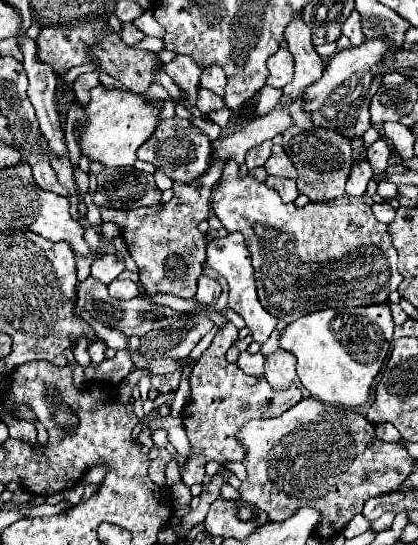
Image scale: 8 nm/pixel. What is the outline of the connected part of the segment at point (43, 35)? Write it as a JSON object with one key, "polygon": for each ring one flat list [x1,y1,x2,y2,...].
{"polygon":[[97,17,95,21,83,21,75,27,61,27,61,25,47,25,41,27,37,37,37,57,53,67,57,75,65,75,75,65,93,63,89,53,97,59,99,69,117,79,125,87,135,87,135,91,147,91,151,83,155,83,155,71,163,71,165,65,161,63,157,53,143,51,129,47,121,41,121,35,109,27,109,17]]}

